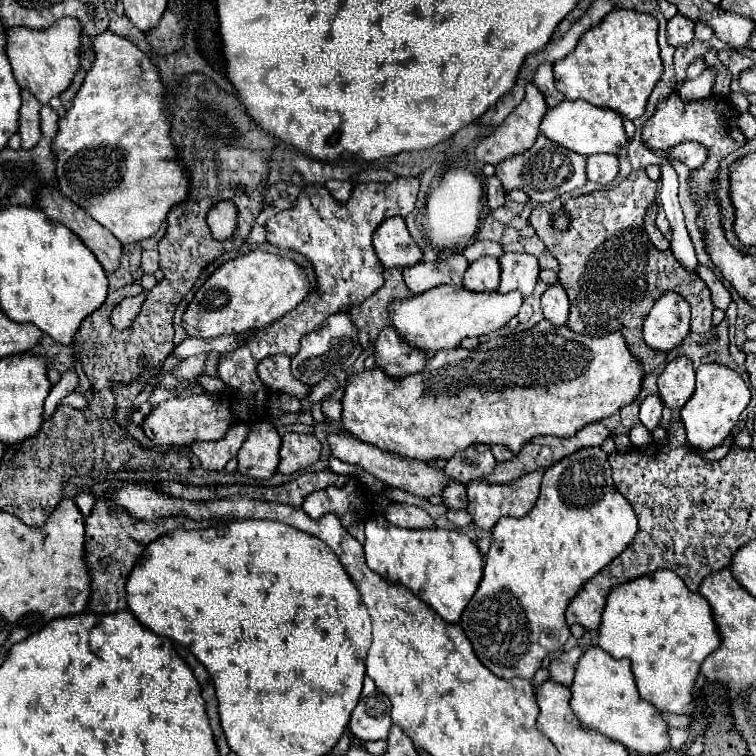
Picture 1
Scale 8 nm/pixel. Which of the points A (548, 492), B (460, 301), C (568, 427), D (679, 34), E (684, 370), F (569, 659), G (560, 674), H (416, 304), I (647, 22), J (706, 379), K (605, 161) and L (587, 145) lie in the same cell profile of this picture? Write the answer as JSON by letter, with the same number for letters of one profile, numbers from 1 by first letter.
{"A":1,"B":2,"C":3,"D":4,"E":5,"F":6,"G":6,"H":2,"I":7,"J":8,"K":9,"L":10}

